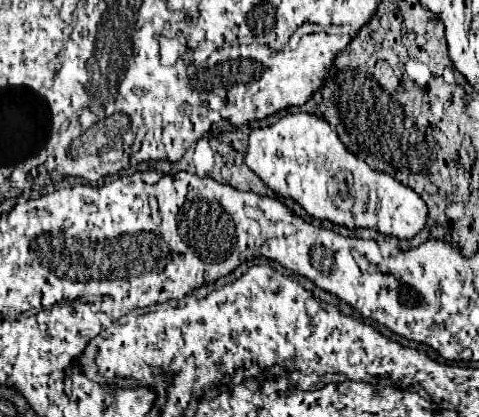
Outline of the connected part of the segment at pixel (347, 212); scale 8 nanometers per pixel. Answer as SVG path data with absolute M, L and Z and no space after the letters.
M292 113L282 117L278 123L262 129L254 129L248 139L246 165L278 195L298 201L304 211L316 219L328 219L332 223L344 225L348 229L370 227L384 235L394 235L398 239L410 239L420 233L426 225L426 203L410 187L404 187L388 173L372 171L364 159L352 155L338 133L322 119L312 113Z

